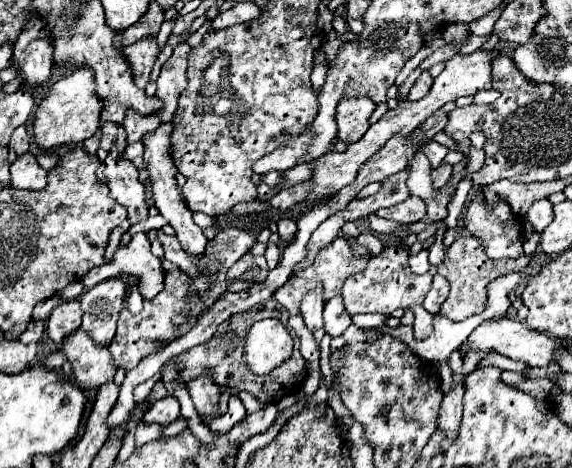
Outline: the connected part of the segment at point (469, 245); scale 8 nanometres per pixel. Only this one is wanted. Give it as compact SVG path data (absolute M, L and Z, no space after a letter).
M463 236L463 238L457 238L449 250L447 250L447 258L445 262L441 262L437 266L439 274L445 276L451 284L451 292L447 296L447 300L443 302L441 306L441 314L447 316L447 318L469 318L473 314L479 314L483 312L485 304L487 304L487 296L485 296L485 288L491 280L499 278L499 276L505 276L509 272L515 272L515 270L523 270L527 268L527 264L531 262L531 256L521 256L521 258L515 258L515 260L509 260L509 258L503 258L503 260L489 260L479 244L479 240L473 240L473 236Z

